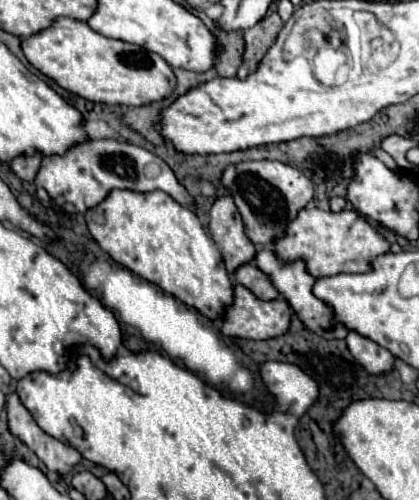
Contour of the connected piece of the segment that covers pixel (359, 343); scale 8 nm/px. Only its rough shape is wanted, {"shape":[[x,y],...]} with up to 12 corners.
{"shape":[[357,332],[347,348],[369,374],[387,374],[395,362],[389,350]]}

